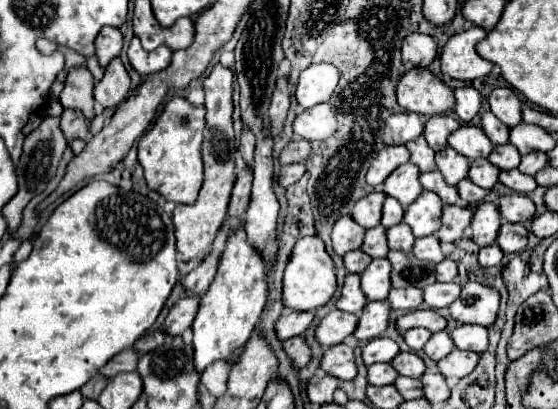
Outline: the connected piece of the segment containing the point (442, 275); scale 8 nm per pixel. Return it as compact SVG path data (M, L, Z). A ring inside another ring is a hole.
M445 258L439 266L437 266L437 280L439 282L453 282L457 278L457 264L451 258Z

